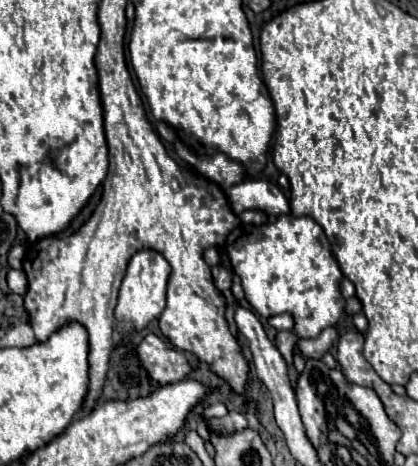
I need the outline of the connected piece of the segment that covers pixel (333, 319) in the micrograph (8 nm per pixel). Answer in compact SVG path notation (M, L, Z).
M280 215L274 223L266 225L240 225L230 231L226 239L226 253L230 257L234 273L240 277L246 301L252 309L262 317L274 317L280 313L294 315L294 331L298 337L316 337L322 329L332 327L338 323L344 311L344 297L340 295L340 279L342 271L332 257L330 245L322 227L310 217L294 217L294 215Z

